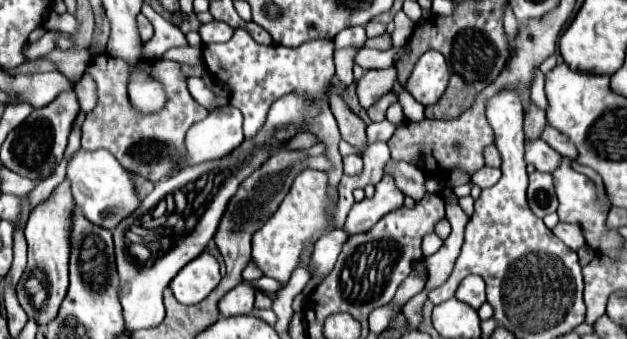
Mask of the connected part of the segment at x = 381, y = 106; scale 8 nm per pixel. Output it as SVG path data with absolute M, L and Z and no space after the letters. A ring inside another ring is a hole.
M383 95L375 105L371 105L367 109L367 115L371 121L385 121L385 113L387 113L387 107L391 105L393 101L389 101L389 95Z

